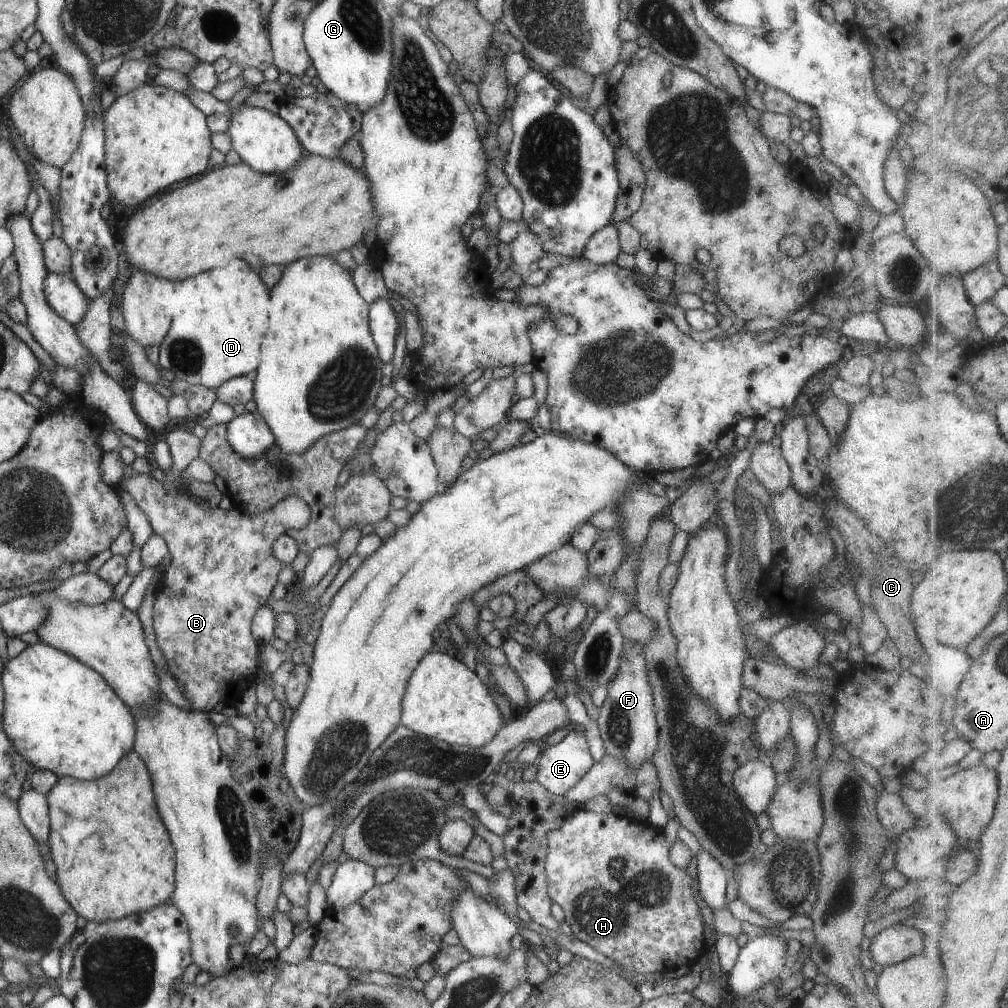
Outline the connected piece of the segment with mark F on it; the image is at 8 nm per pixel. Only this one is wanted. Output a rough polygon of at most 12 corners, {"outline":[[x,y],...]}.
{"outline":[[626,639],[597,719],[630,770],[659,740],[640,642]]}

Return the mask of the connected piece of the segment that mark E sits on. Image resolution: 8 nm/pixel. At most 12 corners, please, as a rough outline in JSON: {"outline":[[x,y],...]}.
{"outline":[[585,732],[543,746],[535,780],[570,792],[595,763]]}

